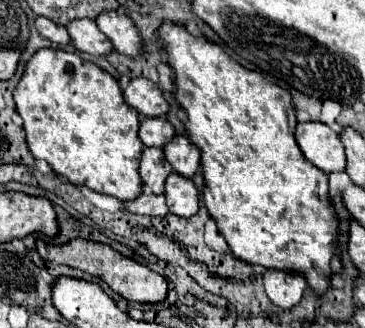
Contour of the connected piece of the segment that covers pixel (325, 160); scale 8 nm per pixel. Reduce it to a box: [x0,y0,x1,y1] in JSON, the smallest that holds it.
[295,122,345,174]

